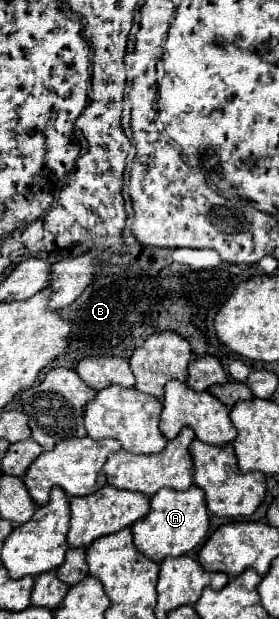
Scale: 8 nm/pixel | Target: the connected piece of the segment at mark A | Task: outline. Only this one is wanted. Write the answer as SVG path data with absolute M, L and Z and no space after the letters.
M191 486L187 492L157 492L151 498L151 510L147 516L139 518L133 526L133 542L143 556L147 556L153 562L161 562L169 556L183 556L191 552L209 530L209 512L203 508L203 492L199 488Z

